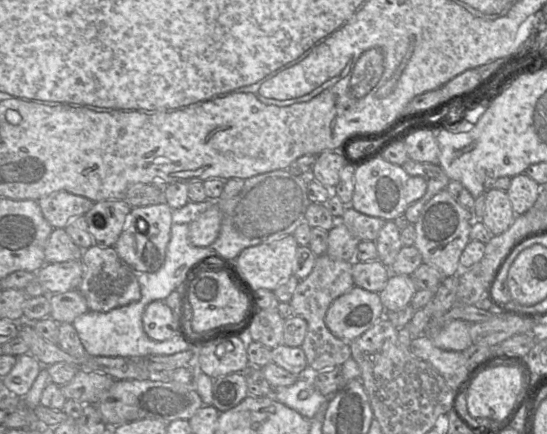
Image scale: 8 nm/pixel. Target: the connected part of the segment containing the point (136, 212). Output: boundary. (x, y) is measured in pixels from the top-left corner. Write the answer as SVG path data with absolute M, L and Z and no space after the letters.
M163 200L153 205L132 207L113 247L119 258L135 272L155 272L164 263L172 224L172 208Z

